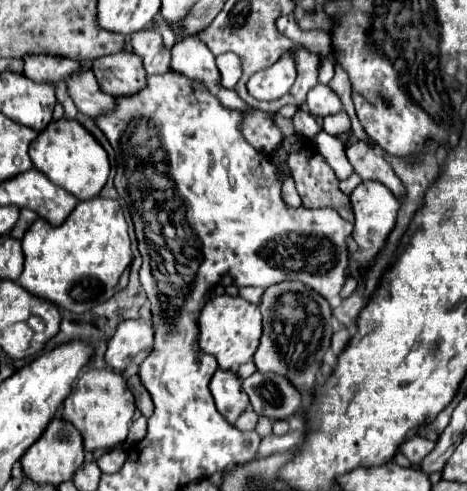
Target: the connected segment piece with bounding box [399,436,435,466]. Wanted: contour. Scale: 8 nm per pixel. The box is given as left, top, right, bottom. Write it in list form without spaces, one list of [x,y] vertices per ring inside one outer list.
[[[413,436],[399,450],[409,458],[409,462],[413,466],[419,466],[423,462],[423,458],[433,450],[433,446],[435,446],[435,442],[423,438],[423,436]]]

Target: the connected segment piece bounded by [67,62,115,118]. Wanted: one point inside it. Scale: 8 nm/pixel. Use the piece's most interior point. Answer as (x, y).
(89, 100)

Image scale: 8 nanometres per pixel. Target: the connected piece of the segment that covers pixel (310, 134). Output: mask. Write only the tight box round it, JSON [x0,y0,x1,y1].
[293,110,323,139]

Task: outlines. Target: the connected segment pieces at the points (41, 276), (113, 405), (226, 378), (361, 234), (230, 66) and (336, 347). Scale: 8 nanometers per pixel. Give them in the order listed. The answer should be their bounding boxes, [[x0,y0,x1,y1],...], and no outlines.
[[19,198,133,314],[61,370,135,454],[209,370,249,424],[349,180,399,270],[217,54,241,88],[331,328,351,355]]

